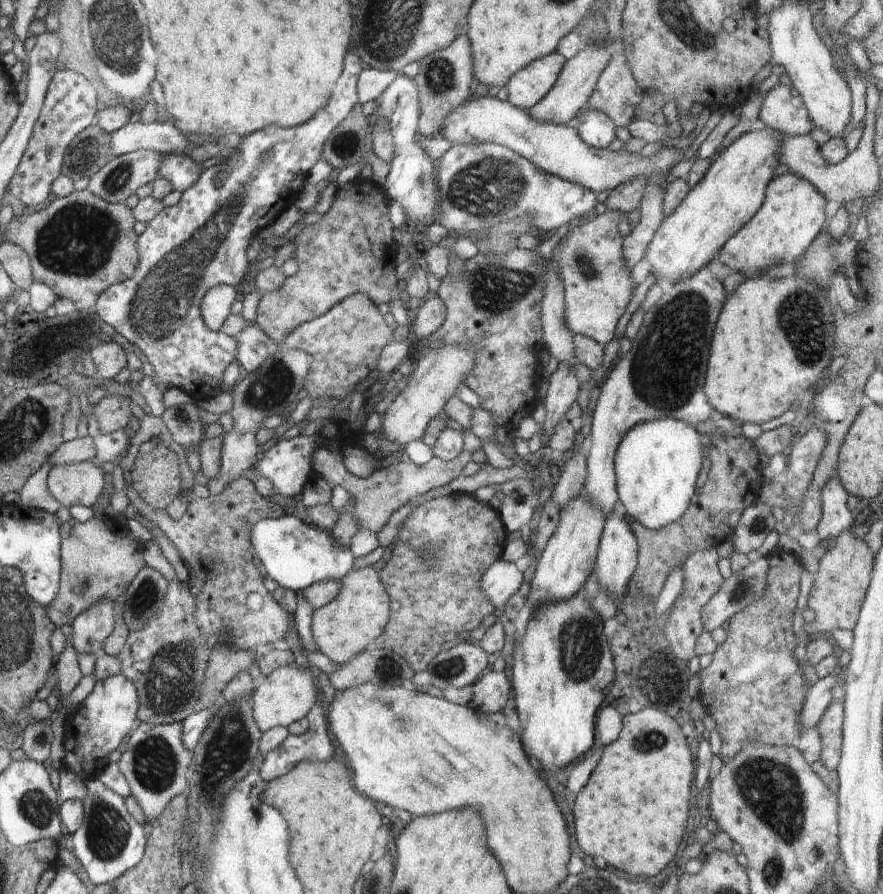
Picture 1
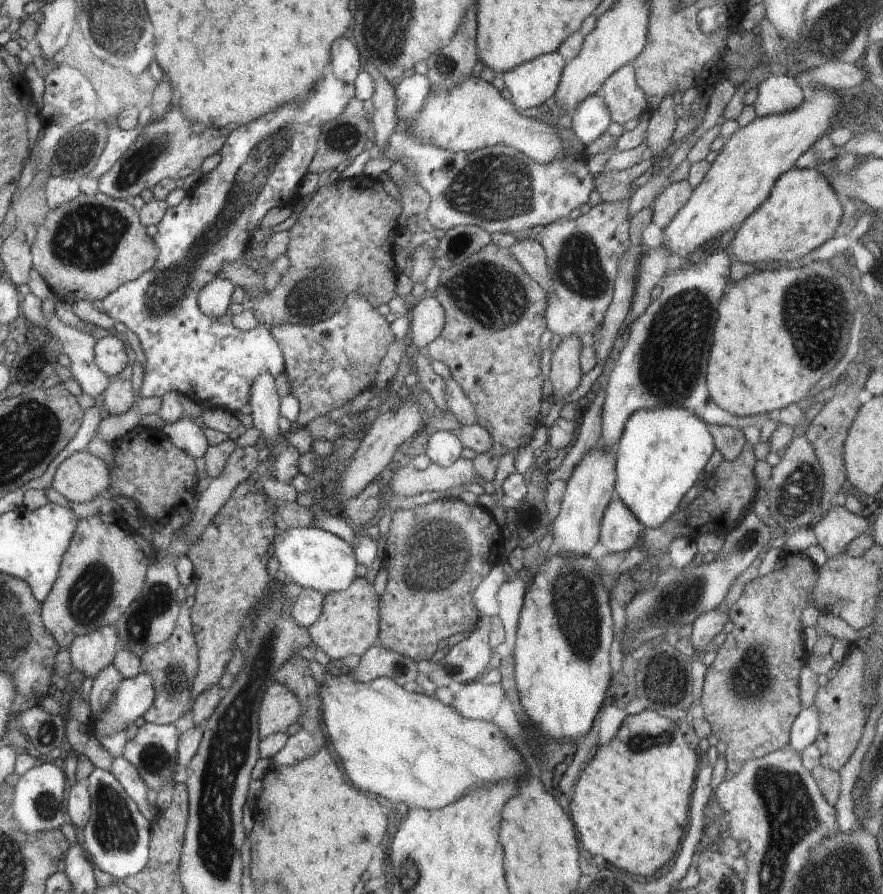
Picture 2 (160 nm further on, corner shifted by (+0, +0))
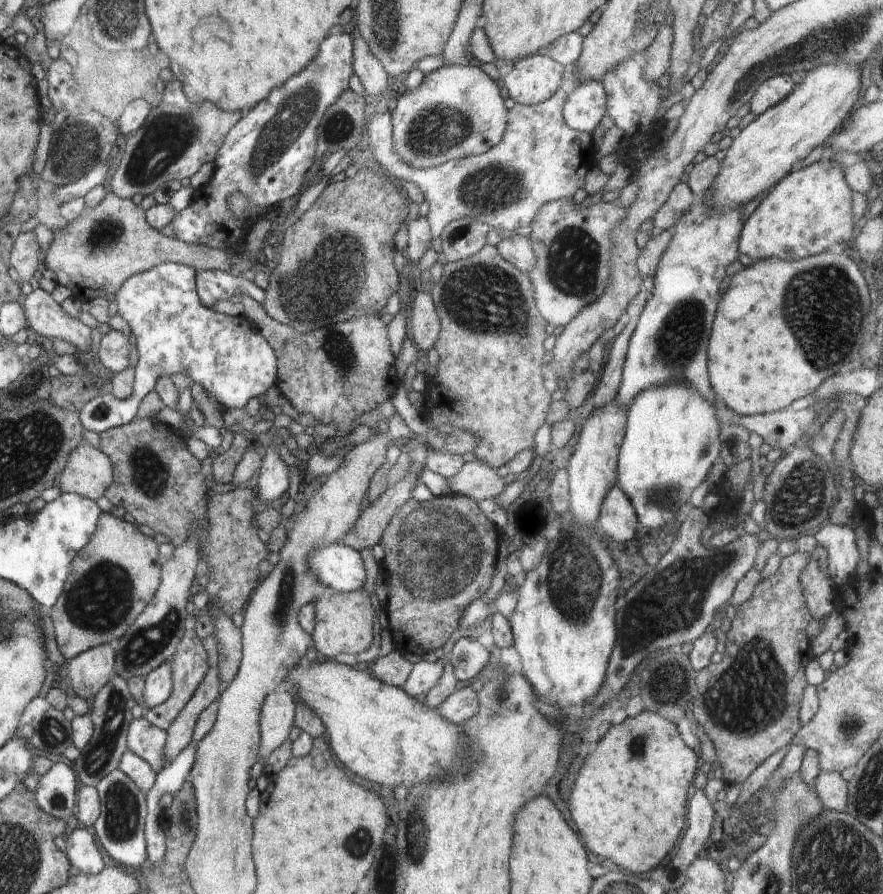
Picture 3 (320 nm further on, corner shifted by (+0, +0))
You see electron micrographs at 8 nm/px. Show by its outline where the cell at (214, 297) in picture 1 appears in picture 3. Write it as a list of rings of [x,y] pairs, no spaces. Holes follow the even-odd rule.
[[[208,269],[197,271],[195,285],[198,295],[206,306],[212,306],[222,300],[229,300],[232,295],[249,294],[260,305],[265,299],[265,290],[252,281],[249,275],[232,275],[226,271]]]

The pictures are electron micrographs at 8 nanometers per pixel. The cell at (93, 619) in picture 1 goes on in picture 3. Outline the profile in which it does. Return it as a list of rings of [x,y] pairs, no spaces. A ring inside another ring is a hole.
[[[111,644],[100,645],[74,657],[65,670],[66,680],[70,681],[74,694],[81,699],[95,698],[95,696],[106,686],[106,683],[112,676],[112,670],[115,669],[114,656],[116,656]]]

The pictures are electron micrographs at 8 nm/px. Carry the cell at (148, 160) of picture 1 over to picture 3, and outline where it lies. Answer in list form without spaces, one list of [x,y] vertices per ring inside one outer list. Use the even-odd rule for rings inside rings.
[[[180,81],[165,83],[160,103],[151,107],[144,124],[126,140],[124,153],[119,154],[119,166],[110,173],[108,191],[131,199],[134,194],[154,194],[168,181],[190,178],[204,162],[217,157],[216,152],[244,113],[225,111],[210,101],[192,102]]]

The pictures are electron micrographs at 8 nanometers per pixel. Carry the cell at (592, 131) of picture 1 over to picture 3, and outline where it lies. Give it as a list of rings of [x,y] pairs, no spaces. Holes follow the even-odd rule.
[[[582,78],[563,106],[564,122],[578,132],[592,133],[607,114],[607,94],[603,82]]]

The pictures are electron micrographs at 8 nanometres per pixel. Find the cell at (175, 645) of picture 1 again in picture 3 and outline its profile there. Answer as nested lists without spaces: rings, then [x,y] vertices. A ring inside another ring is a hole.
[[[193,614],[189,615],[185,620],[187,632],[183,634],[183,640],[176,654],[168,660],[171,662],[173,680],[173,692],[171,696],[162,704],[144,711],[144,716],[152,722],[152,724],[165,731],[170,728],[172,722],[178,718],[180,712],[185,708],[187,702],[191,700],[194,694],[196,694],[196,690],[198,690],[200,684],[204,682],[205,677],[210,670],[208,664],[208,650],[195,630],[196,622],[197,620]]]

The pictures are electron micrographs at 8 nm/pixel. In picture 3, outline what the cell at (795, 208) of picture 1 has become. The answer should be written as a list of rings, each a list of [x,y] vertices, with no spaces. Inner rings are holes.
[[[824,158],[798,171],[792,170],[781,178],[752,215],[745,220],[739,238],[739,252],[750,256],[752,260],[778,257],[791,261],[852,244],[853,224],[856,218],[852,213],[852,191],[845,179],[844,169],[836,161]]]

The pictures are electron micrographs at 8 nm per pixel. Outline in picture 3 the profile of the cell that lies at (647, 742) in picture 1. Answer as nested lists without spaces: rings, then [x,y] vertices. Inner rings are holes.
[[[645,709],[611,726],[608,734],[602,735],[597,748],[586,758],[570,796],[568,808],[586,848],[594,854],[610,858],[614,864],[634,874],[644,874],[659,868],[660,862],[679,842],[678,836],[686,817],[688,790],[700,764],[701,759],[696,756],[696,752],[682,742],[677,726],[657,712]]]

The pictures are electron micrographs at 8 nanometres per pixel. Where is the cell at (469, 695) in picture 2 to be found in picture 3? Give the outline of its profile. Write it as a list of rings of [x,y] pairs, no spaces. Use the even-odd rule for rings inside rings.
[[[470,686],[453,692],[438,705],[436,712],[449,723],[461,725],[473,717],[479,709],[477,692]]]

